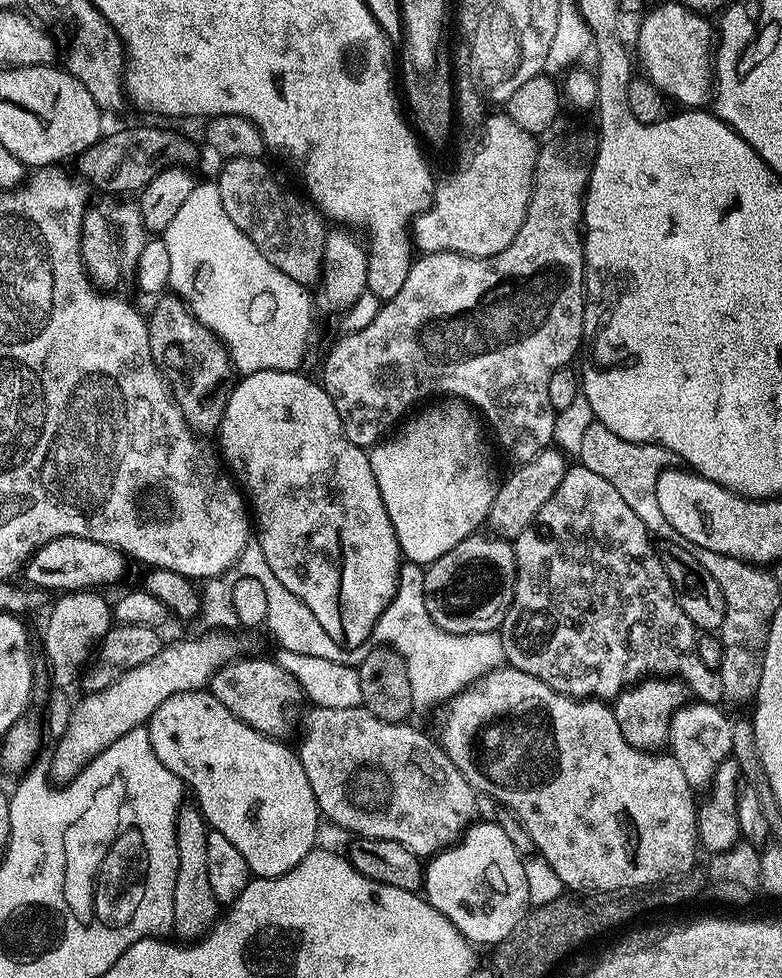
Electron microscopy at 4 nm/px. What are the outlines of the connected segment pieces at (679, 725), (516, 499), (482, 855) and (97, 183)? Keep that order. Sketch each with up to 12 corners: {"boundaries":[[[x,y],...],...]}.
{"boundaries":[[[689,702],[670,722],[670,755],[694,790],[732,755],[733,721]],[[554,446],[513,467],[487,523],[515,538],[550,502],[568,469]],[[469,824],[424,864],[422,895],[473,945],[530,905],[502,825]],[[120,128],[75,157],[100,192],[145,188],[192,166],[196,148],[168,128]]]}

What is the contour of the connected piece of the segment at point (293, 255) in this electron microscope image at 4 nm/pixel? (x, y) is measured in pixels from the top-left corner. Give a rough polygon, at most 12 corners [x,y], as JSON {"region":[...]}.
{"region":[[263,159],[221,163],[222,206],[282,274],[320,279],[329,230]]}

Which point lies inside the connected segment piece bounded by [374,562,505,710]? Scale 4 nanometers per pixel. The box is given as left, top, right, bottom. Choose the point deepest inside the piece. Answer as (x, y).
(441, 665)

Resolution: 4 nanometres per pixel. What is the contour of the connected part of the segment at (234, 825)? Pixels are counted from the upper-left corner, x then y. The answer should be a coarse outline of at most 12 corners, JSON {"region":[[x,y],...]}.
{"region":[[208,690],[166,698],[158,762],[253,877],[317,847],[299,755]]}

